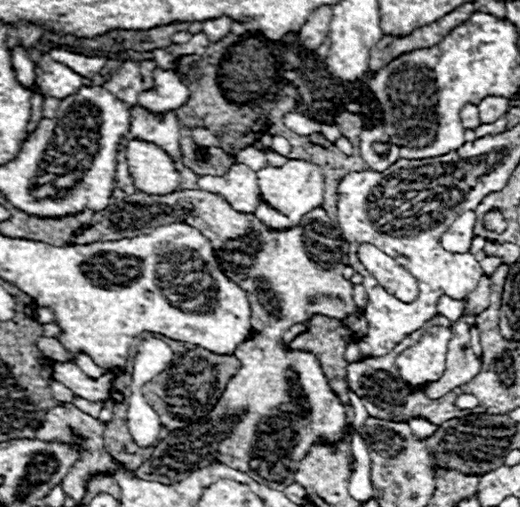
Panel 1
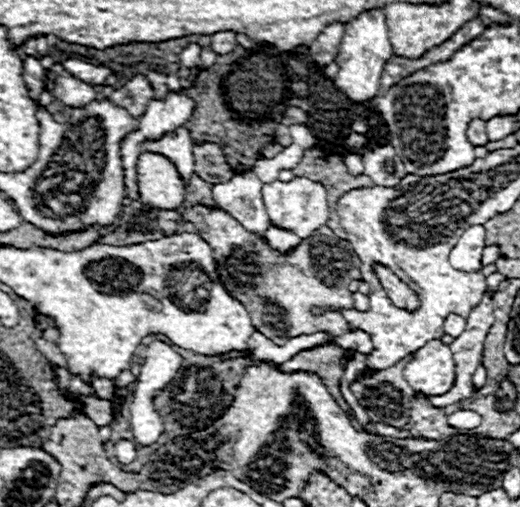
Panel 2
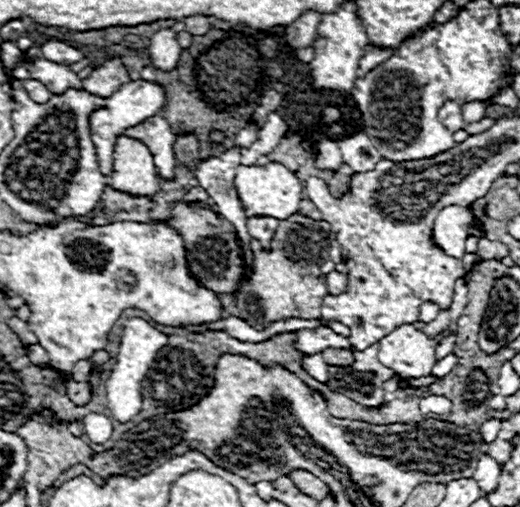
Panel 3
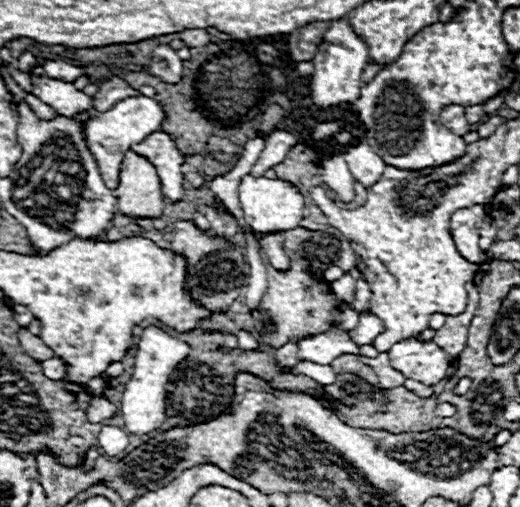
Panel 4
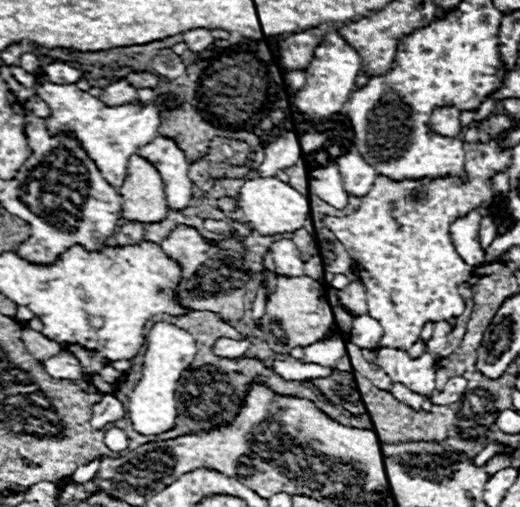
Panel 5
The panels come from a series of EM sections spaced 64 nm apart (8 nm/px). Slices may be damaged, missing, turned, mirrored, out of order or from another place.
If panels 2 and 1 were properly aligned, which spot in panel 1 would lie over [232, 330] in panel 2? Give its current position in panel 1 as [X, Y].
[226, 321]

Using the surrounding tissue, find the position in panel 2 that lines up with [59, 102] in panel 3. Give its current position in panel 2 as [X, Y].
[81, 124]

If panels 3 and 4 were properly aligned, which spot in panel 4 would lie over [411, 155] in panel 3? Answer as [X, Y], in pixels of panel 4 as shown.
[418, 157]

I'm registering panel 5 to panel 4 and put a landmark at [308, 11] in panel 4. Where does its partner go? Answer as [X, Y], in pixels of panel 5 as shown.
[302, 13]

